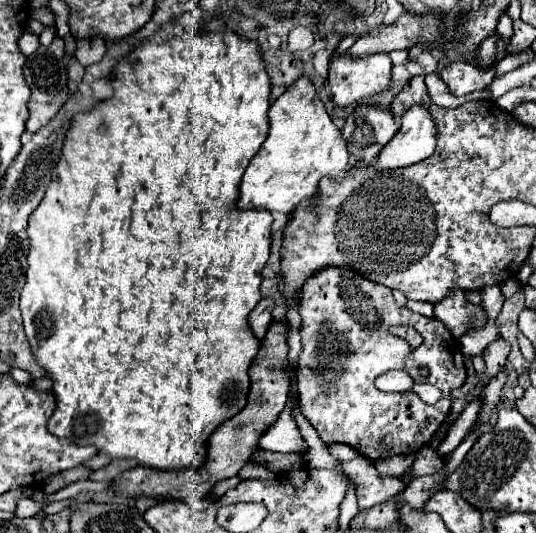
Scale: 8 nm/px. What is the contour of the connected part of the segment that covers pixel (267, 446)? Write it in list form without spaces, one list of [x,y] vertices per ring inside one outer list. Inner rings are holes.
[[[292,402],[286,404],[276,424],[262,436],[262,440],[258,442],[260,448],[270,452],[294,452],[294,454],[306,454],[310,450],[290,412]]]

